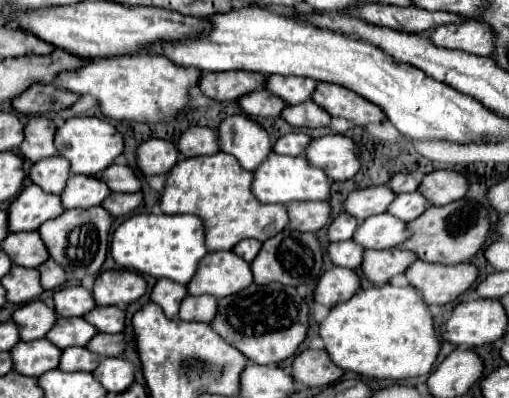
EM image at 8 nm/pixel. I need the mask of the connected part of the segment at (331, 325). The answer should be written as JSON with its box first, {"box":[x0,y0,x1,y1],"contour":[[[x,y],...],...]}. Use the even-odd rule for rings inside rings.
{"box":[320,282,440,380],"contour":[[[409,282],[404,288],[384,284],[358,290],[348,302],[336,304],[320,322],[320,336],[336,366],[366,378],[402,380],[428,374],[440,352],[434,316]]]}

